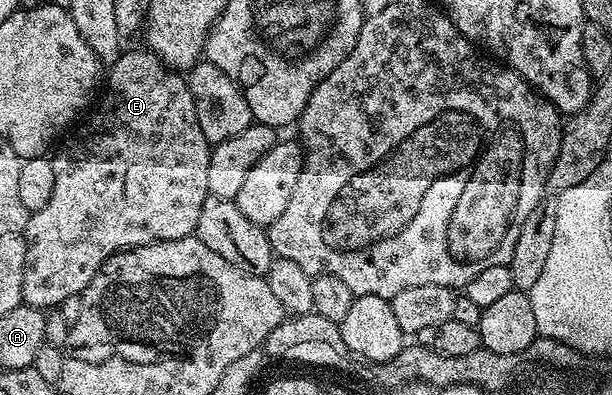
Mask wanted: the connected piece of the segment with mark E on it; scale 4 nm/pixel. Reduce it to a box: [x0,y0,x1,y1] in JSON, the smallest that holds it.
[22,50,210,309]

